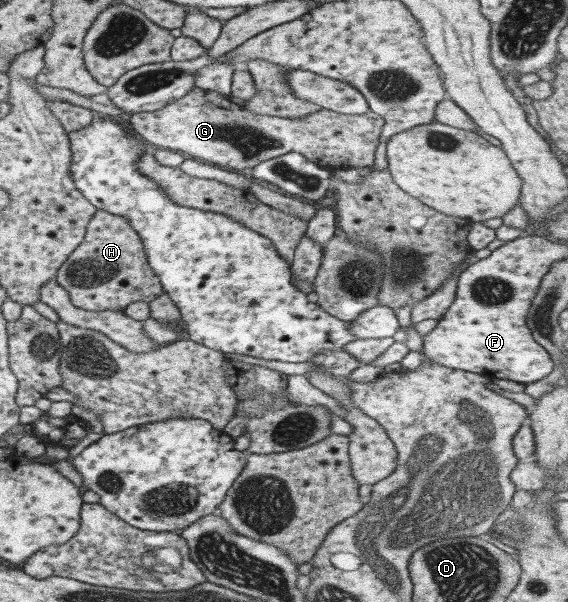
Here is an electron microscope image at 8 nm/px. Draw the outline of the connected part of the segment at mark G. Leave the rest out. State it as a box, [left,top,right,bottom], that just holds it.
[123,86,384,172]

